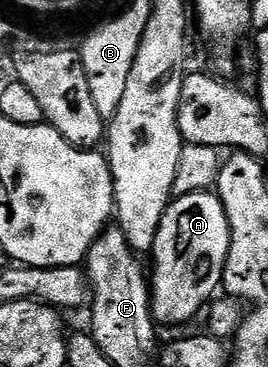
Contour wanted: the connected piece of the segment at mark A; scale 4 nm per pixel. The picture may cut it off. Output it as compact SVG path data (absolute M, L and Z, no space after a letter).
M197 191L168 205L153 248L155 272L149 275L151 314L156 324L187 323L212 302L214 291L218 292L223 282L230 244L229 221L218 194Z

